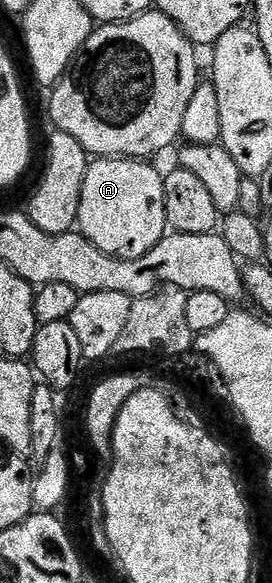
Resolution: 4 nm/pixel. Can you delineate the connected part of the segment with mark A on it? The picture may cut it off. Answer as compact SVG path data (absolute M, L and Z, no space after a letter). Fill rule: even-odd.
M100 157L88 164L82 185L78 231L102 249L102 253L115 259L137 259L150 253L169 230L164 175L150 164L123 157Z

